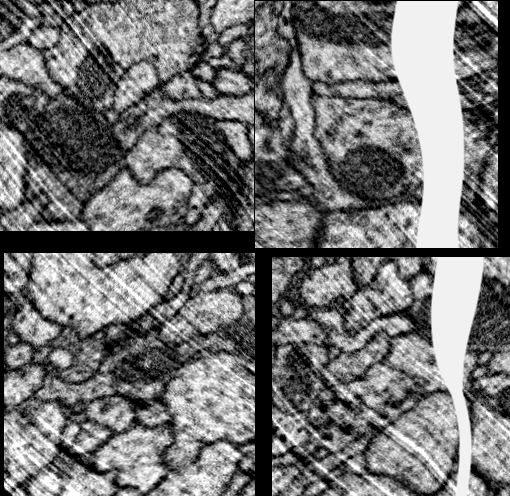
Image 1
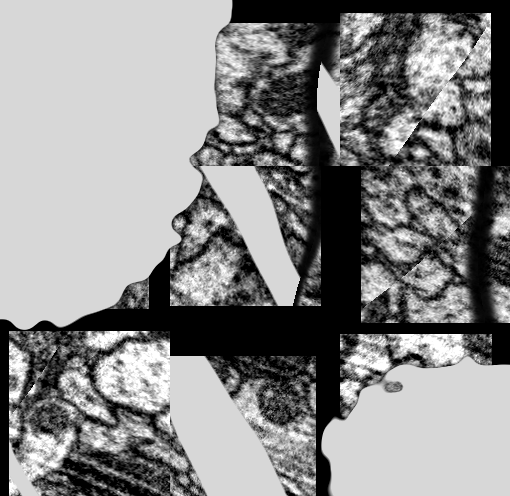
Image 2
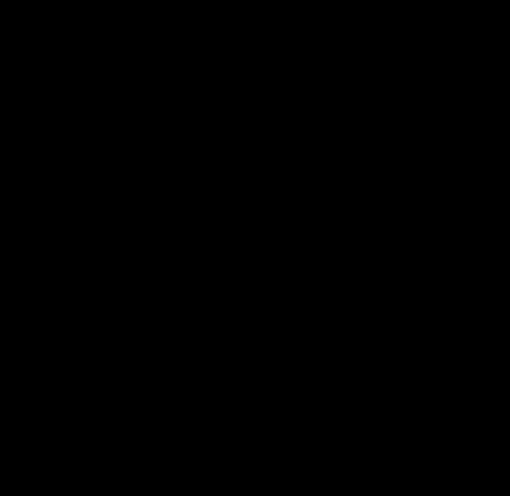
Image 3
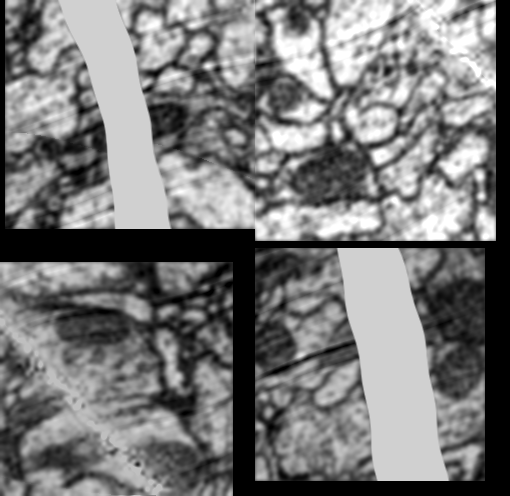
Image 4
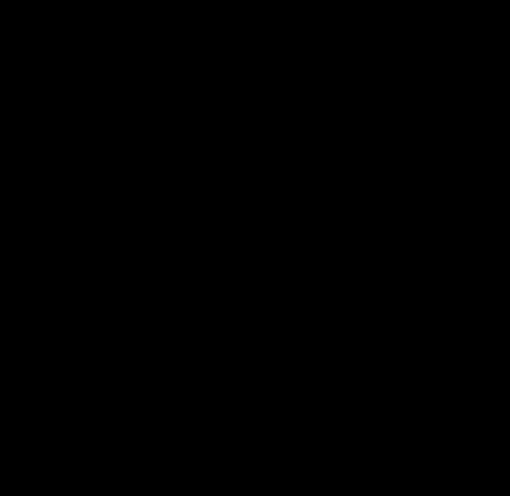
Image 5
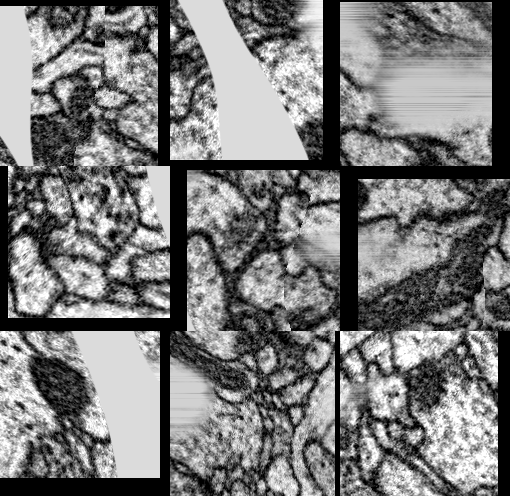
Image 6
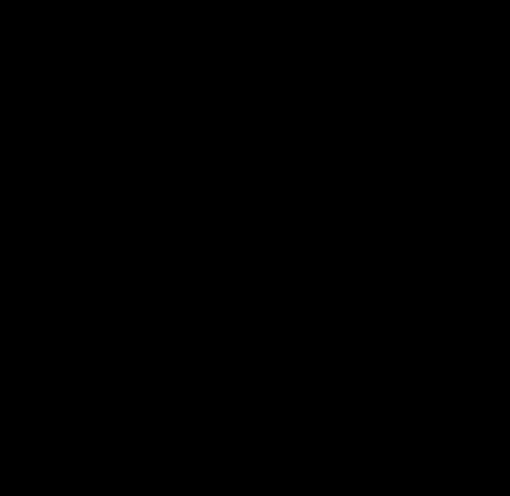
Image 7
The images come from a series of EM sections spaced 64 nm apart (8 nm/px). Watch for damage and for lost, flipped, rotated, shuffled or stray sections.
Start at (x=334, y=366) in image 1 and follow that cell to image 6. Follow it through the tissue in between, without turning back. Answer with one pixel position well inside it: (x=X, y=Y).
(x=57, y=194)

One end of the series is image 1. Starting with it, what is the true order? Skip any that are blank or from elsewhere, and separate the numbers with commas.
1, 4, 2, 6

